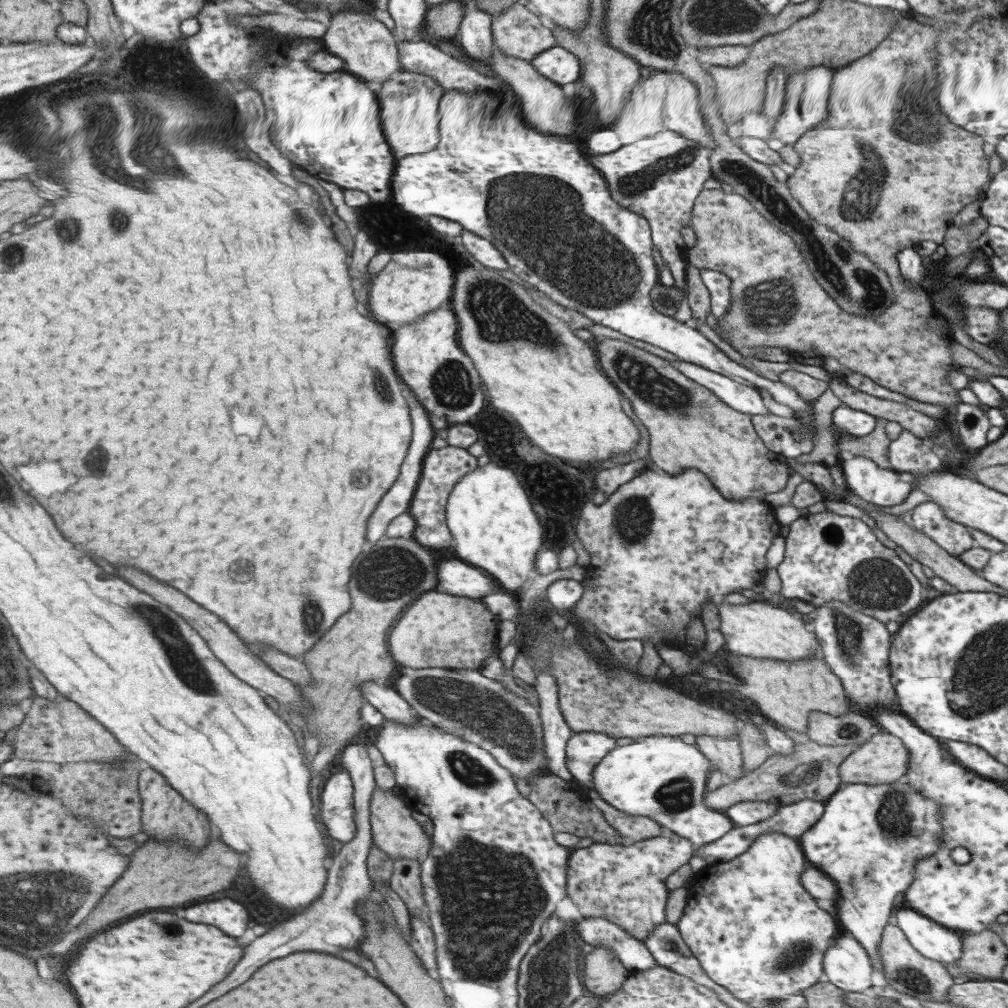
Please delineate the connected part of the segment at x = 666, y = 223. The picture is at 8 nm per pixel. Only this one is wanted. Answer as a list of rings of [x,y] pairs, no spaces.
[[[657,131],[655,136],[651,138],[643,138],[637,140],[633,144],[621,145],[619,150],[609,154],[590,155],[589,158],[596,165],[596,168],[601,168],[604,173],[605,180],[608,181],[609,191],[612,192],[612,198],[621,204],[621,207],[639,213],[645,217],[646,221],[652,228],[652,241],[656,246],[661,261],[667,265],[667,269],[671,273],[670,277],[673,278],[674,287],[676,289],[685,289],[685,244],[679,236],[679,228],[687,224],[689,219],[692,218],[693,203],[699,198],[701,190],[704,190],[703,183],[712,176],[711,161],[707,158],[709,156],[709,147],[707,145],[699,145],[693,139],[684,136],[677,136],[673,131]]]

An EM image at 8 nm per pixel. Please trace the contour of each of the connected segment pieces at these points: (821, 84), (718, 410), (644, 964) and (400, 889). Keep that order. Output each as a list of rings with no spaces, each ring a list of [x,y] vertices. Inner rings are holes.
[[[811,67],[786,77],[782,110],[770,128],[768,137],[776,138],[784,145],[792,145],[805,132],[814,130],[829,118],[829,100],[832,94],[833,68]]]
[[[621,340],[592,342],[601,356],[601,368],[629,398],[635,416],[647,428],[647,461],[651,467],[669,474],[679,474],[687,468],[705,472],[717,492],[733,502],[759,500],[767,492],[783,489],[788,464],[783,456],[771,454],[761,444],[748,414],[729,408],[708,388],[689,380],[663,358]]]
[[[581,918],[573,922],[579,941],[613,952],[628,972],[649,970],[656,962],[646,946],[616,924],[603,918]]]
[[[407,858],[393,860],[389,882],[391,890],[399,896],[401,902],[406,906],[408,914],[427,921],[427,910],[423,902],[420,883],[419,862],[407,860]]]

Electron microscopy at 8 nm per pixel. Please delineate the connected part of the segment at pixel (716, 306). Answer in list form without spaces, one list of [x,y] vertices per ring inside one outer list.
[[[703,268],[698,274],[705,289],[708,290],[708,296],[711,298],[713,318],[715,320],[723,318],[725,312],[728,312],[730,305],[733,304],[730,278],[723,273],[704,270]]]

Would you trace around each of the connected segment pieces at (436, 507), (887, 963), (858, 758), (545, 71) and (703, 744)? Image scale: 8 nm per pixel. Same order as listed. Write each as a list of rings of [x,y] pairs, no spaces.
[[[446,445],[427,451],[421,462],[419,478],[407,510],[415,521],[412,538],[421,546],[425,548],[445,548],[449,544],[452,546],[452,534],[445,522],[445,503],[448,502],[449,491],[453,490],[453,485],[465,473],[473,471],[476,464],[477,459],[463,448]]]
[[[897,925],[884,927],[884,934],[880,937],[877,949],[879,949],[881,972],[887,984],[897,992],[913,998],[921,998],[921,1000],[931,1000],[931,1002],[945,1003],[949,1000],[948,989],[953,984],[953,980],[945,972],[943,964],[921,956],[913,946],[909,946],[904,932],[901,932]]]
[[[886,731],[871,735],[862,745],[856,746],[841,765],[838,765],[838,778],[841,784],[865,784],[877,786],[879,784],[891,784],[903,780],[909,764],[909,752],[903,746],[900,738]]]
[[[555,44],[529,62],[541,75],[548,77],[555,84],[579,81],[581,71],[578,58],[568,49],[557,47]]]
[[[738,734],[731,738],[719,736],[695,736],[697,748],[709,761],[715,764],[723,777],[723,783],[735,782],[744,776],[742,759],[738,746]]]

